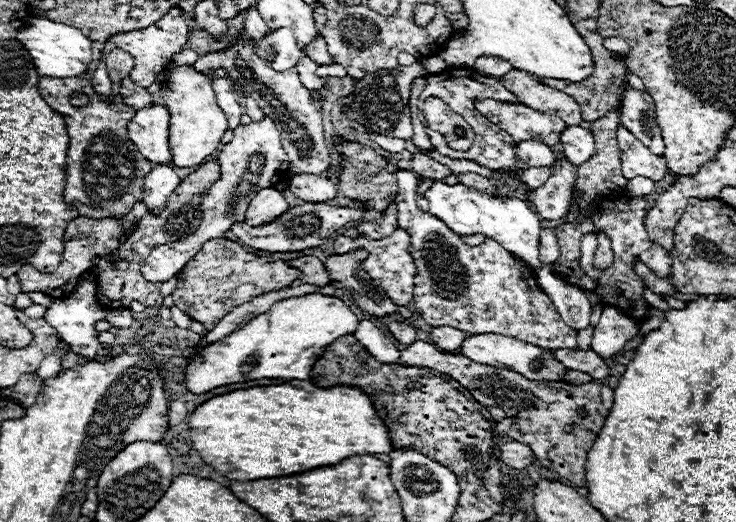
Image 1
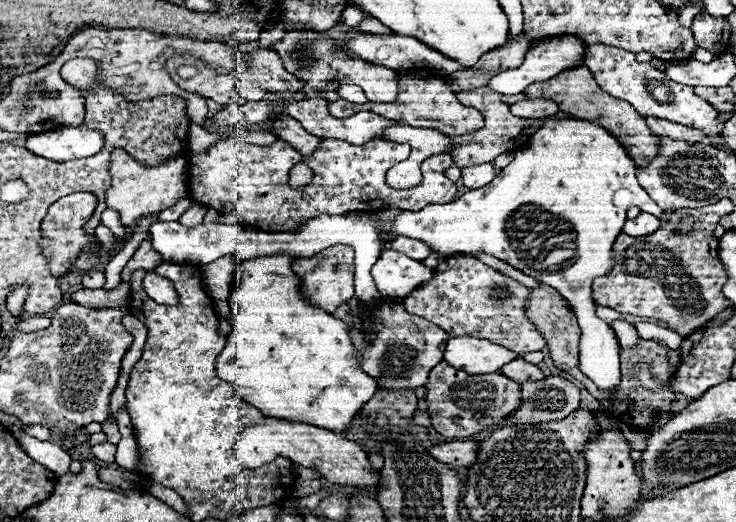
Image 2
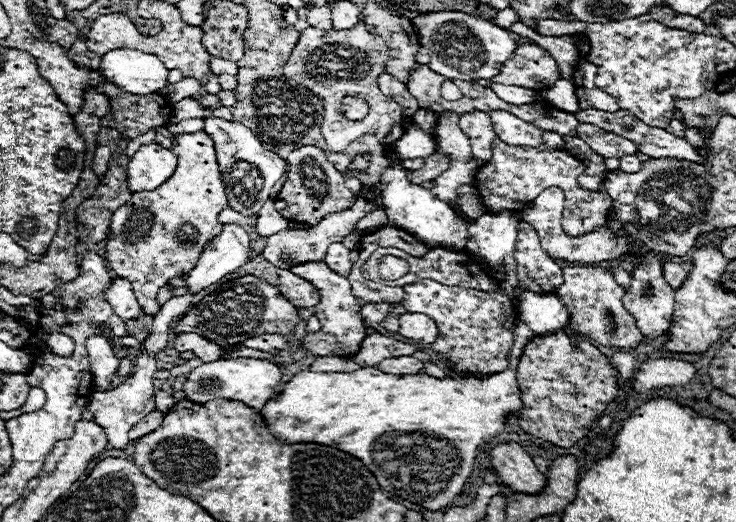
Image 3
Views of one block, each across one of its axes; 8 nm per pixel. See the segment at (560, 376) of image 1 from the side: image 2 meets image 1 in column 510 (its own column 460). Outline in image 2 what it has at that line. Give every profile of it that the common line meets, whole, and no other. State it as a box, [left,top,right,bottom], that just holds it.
[444,338,518,374]

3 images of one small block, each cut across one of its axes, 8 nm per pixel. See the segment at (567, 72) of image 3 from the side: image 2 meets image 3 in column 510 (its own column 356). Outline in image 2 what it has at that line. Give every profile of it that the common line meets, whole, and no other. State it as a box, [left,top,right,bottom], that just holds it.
[354,18,390,34]

